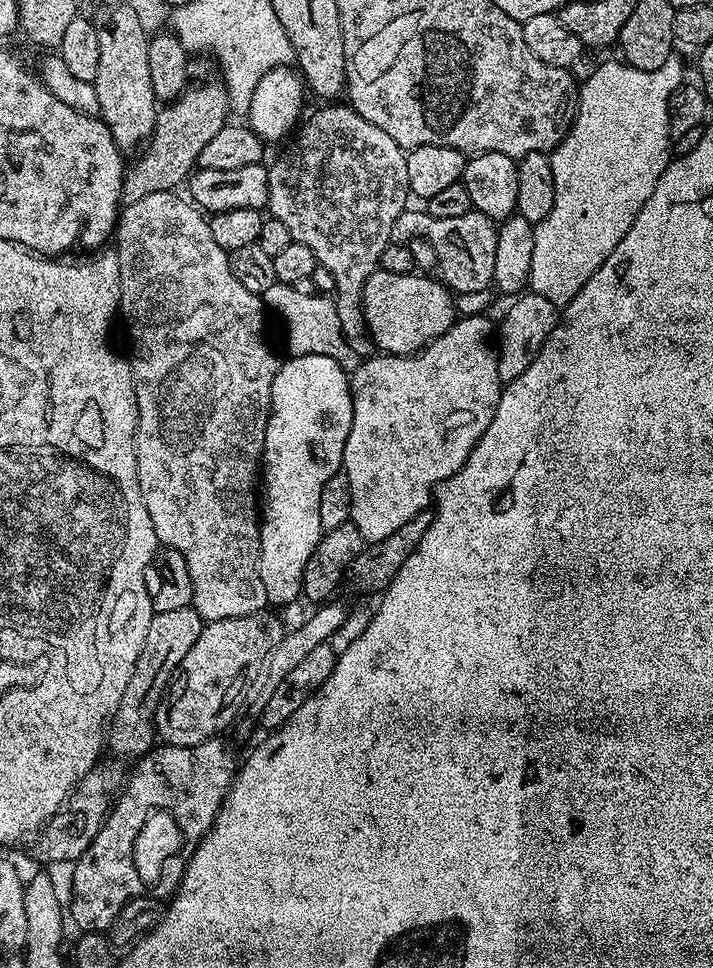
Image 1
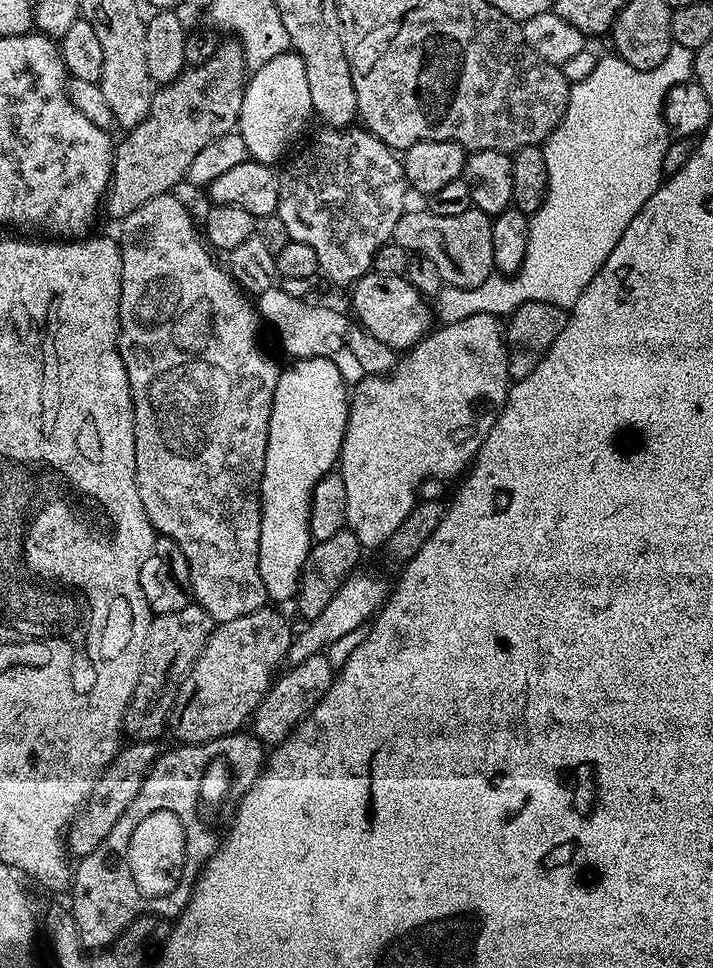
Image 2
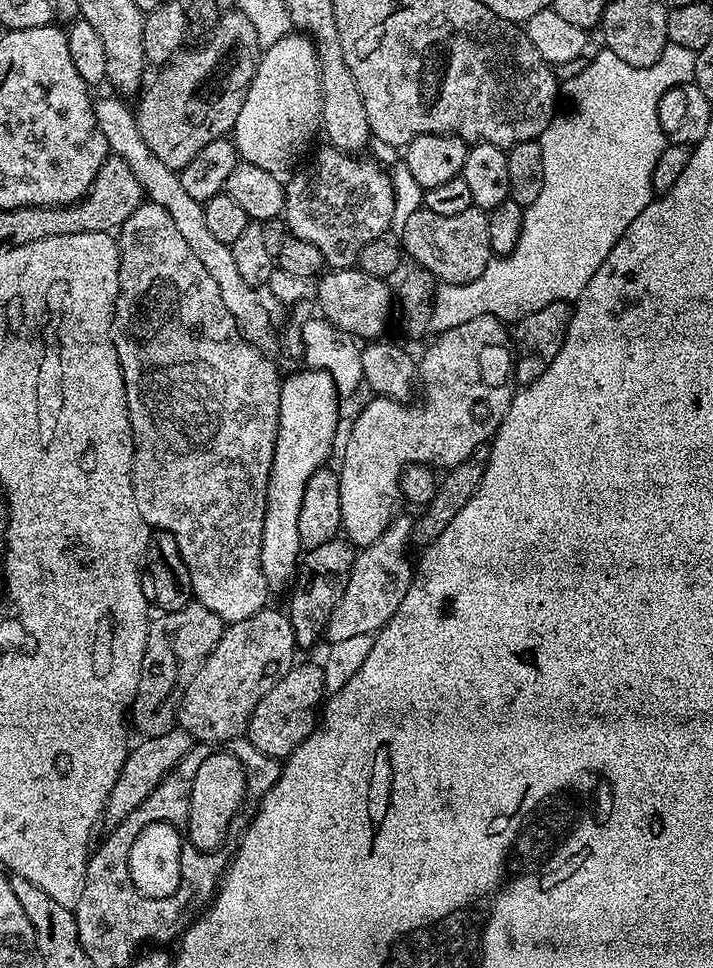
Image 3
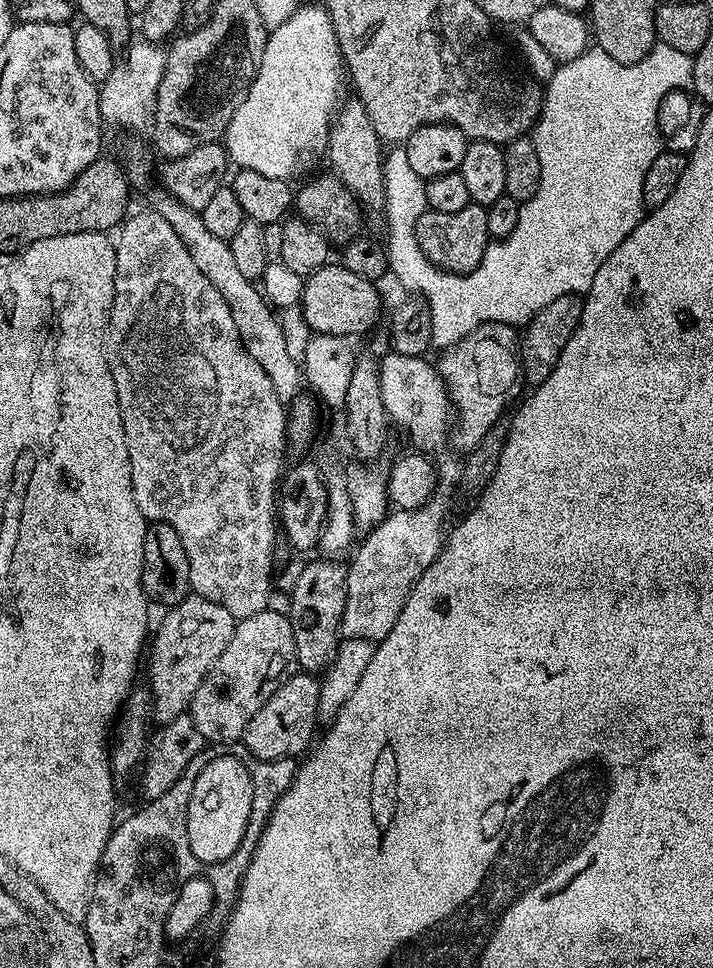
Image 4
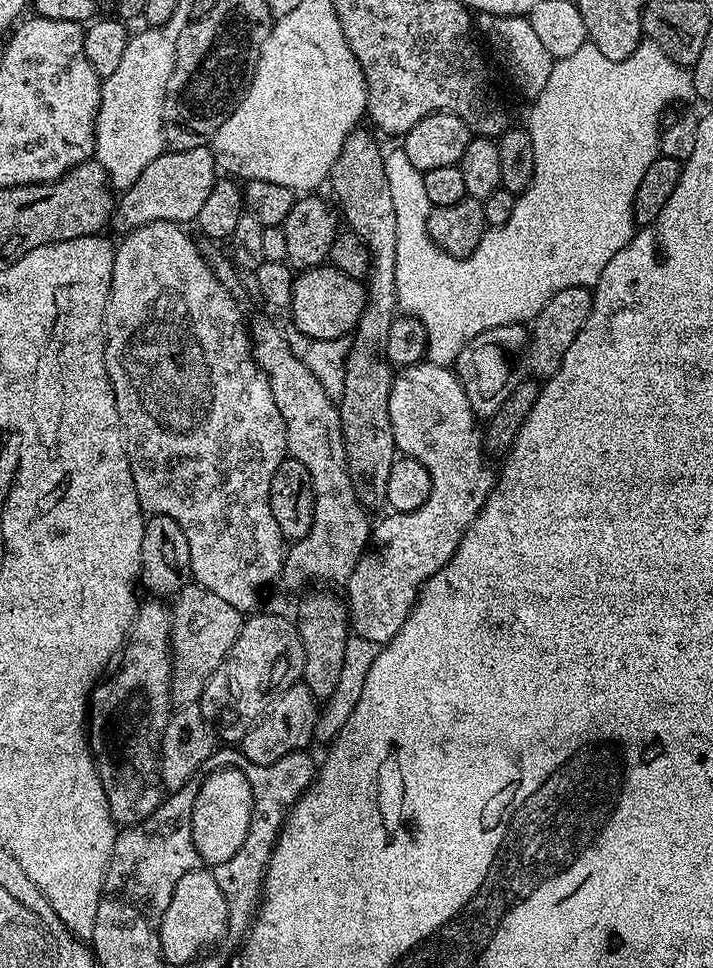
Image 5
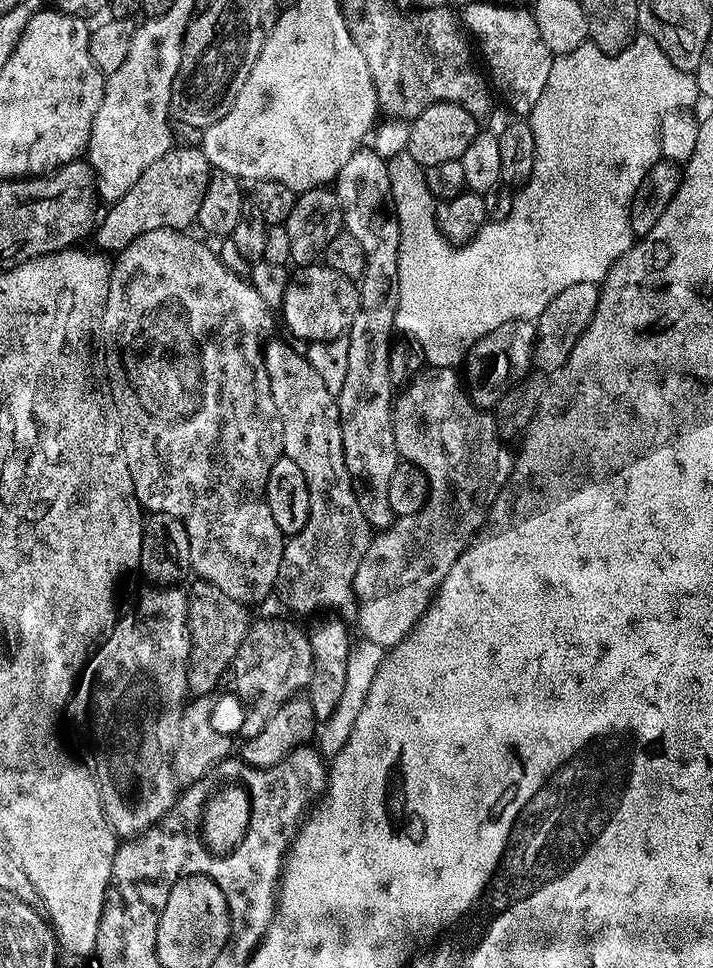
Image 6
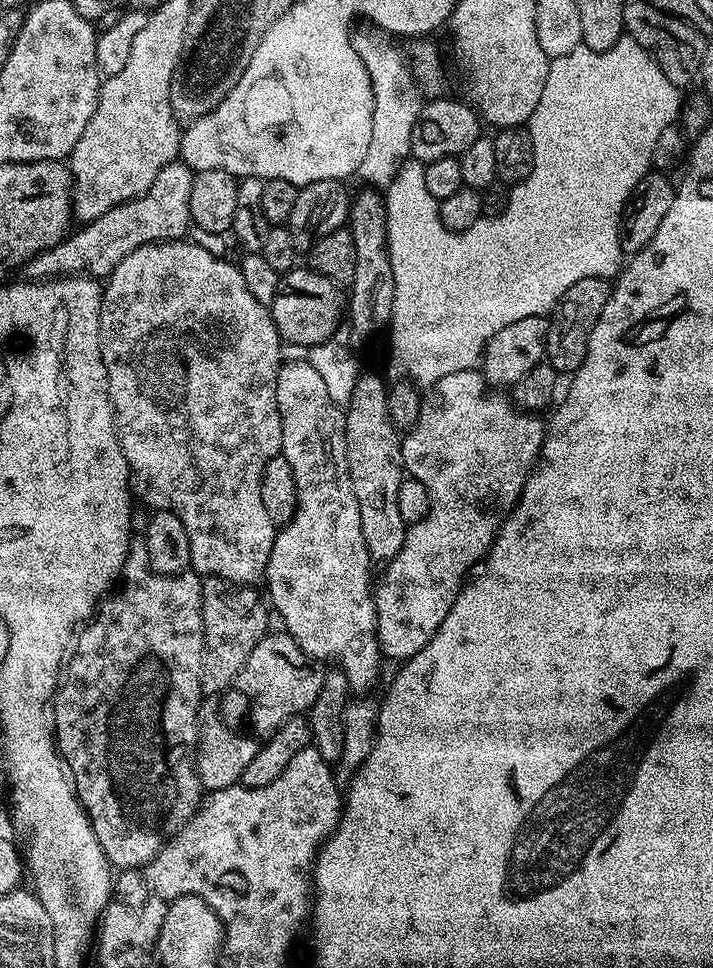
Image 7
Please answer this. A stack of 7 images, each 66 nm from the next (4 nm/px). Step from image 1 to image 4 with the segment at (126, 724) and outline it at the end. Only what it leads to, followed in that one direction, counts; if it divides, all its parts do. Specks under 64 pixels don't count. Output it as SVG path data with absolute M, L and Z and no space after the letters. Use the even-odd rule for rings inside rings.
M189 594L184 601L169 607L165 612L168 613L165 614L160 629L157 632L155 629L150 640L150 651L146 656L146 664L148 660L146 688L150 693L151 719L157 725L174 722L174 718L185 715L191 709L192 699L198 686L202 686L202 682L208 677L208 671L212 669L214 662L218 662L222 650L226 650L226 642L230 642L238 623L237 617L232 616L230 610L226 610L226 606L218 606L218 602L210 602L210 598L202 598L195 594Z

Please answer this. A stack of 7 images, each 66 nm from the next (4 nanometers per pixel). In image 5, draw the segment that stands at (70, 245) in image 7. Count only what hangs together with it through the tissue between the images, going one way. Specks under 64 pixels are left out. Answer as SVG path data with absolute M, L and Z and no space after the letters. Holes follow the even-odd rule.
M211 147L191 148L181 152L165 150L130 187L123 189L118 200L118 216L128 223L129 229L142 224L169 220L171 224L183 225L184 220L195 221L198 210L206 203L206 197L218 179L218 165Z

